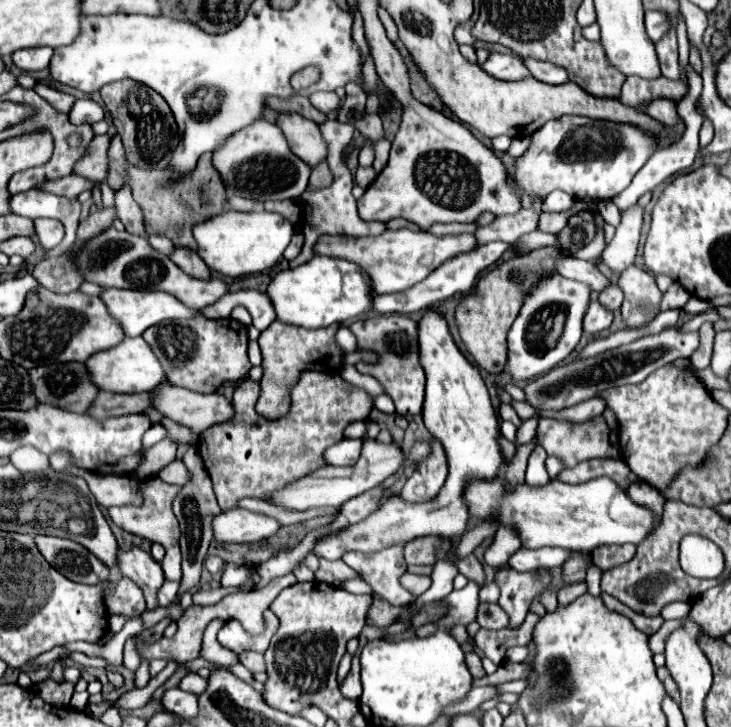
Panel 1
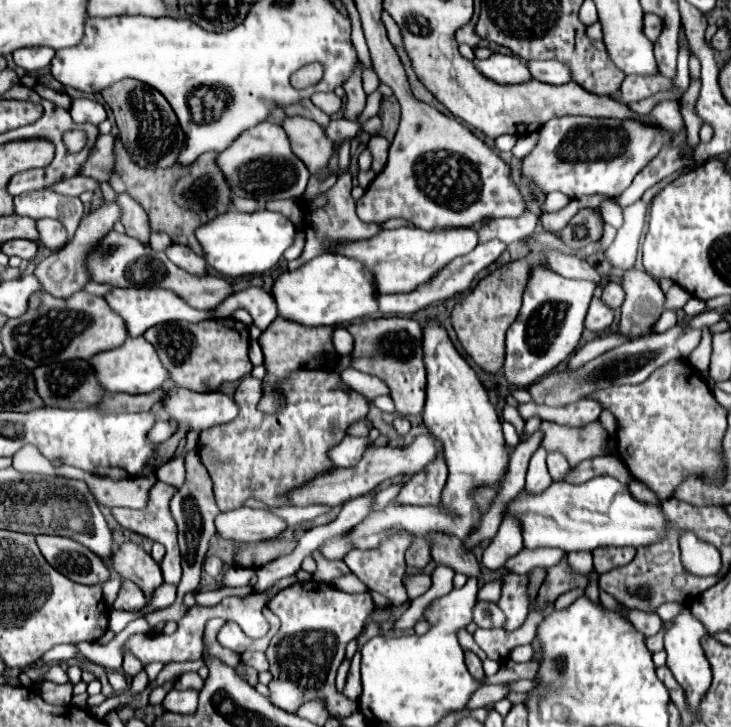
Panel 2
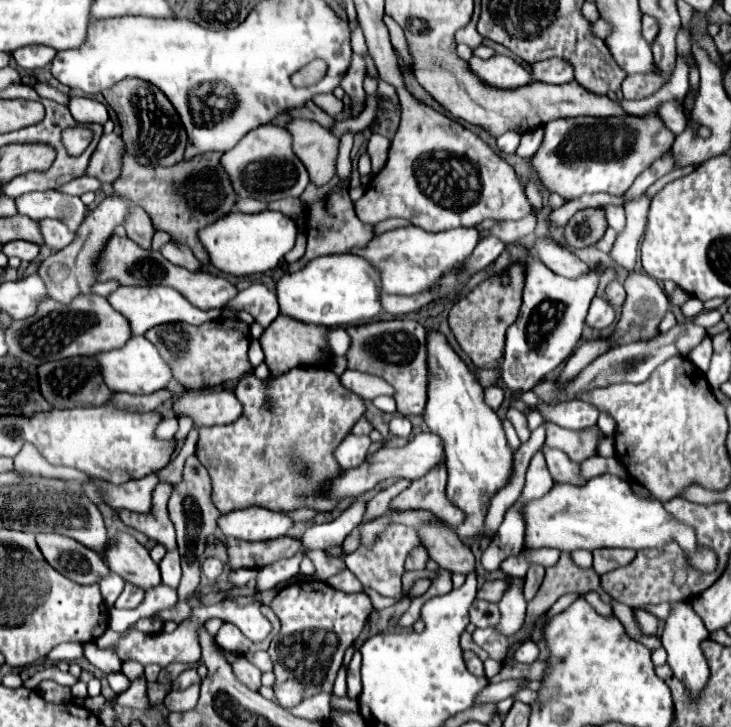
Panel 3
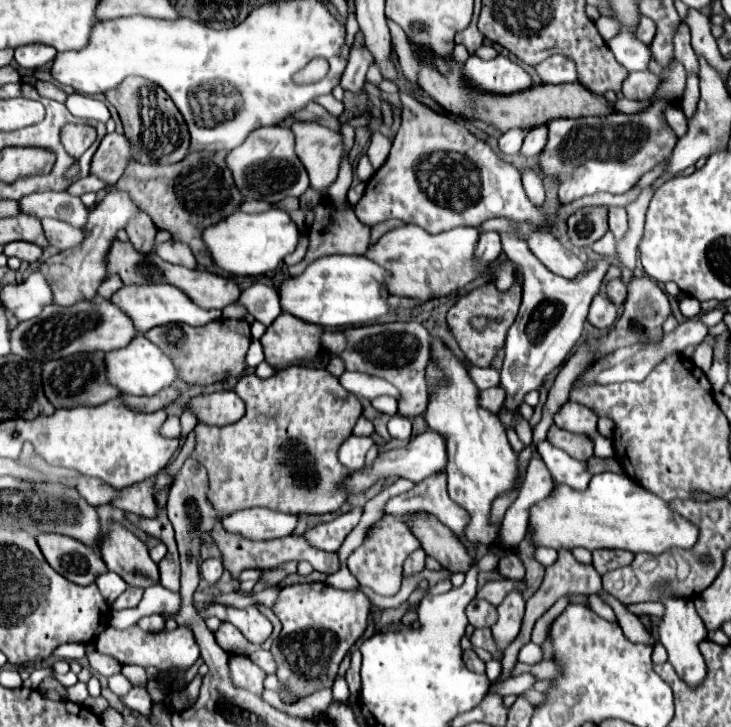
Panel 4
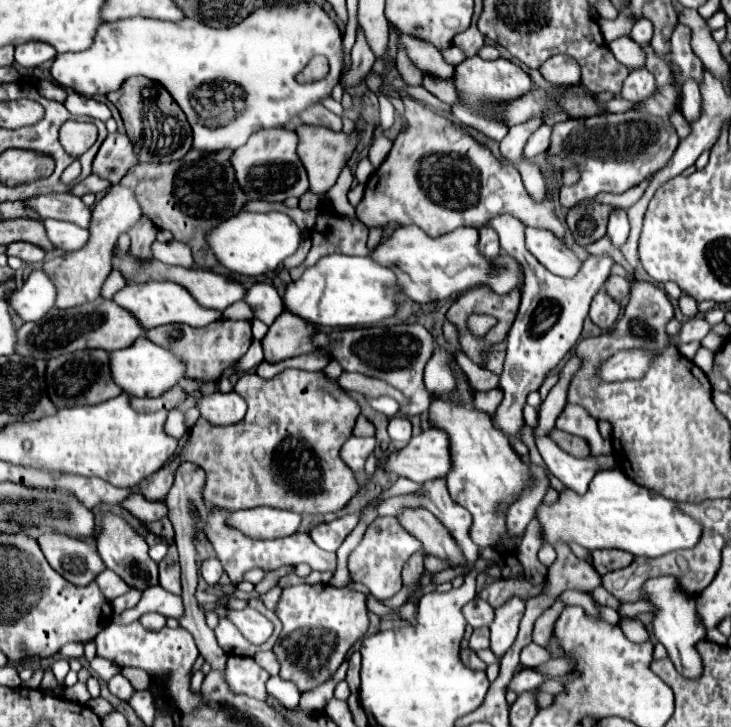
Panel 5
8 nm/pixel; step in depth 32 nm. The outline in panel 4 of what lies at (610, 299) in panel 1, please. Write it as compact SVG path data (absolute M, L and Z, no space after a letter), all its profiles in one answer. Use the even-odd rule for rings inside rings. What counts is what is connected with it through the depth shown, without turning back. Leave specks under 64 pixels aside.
M614 278L606 284L606 294L608 298L614 302L614 304L622 304L626 300L626 294L628 294L628 288L626 288L626 282L622 278Z

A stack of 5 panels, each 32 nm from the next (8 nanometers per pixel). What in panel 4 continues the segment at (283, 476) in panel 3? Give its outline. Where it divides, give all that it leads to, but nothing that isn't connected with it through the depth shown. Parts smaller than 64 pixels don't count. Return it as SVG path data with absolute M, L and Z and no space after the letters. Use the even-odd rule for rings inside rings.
M284 368L268 380L258 378L254 372L240 376L234 392L246 402L246 414L230 426L196 424L196 444L190 454L208 470L208 502L220 514L232 514L242 508L266 506L272 510L284 510L292 514L326 514L336 512L350 496L346 482L350 470L338 460L340 444L352 434L356 420L362 414L362 406L346 392L340 382L326 370L310 368Z

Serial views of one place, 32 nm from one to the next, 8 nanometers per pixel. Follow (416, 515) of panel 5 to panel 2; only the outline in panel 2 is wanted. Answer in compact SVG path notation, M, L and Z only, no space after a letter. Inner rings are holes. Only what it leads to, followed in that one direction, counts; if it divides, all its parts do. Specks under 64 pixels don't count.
M428 532L426 538L430 540L432 546L432 560L436 564L448 566L454 572L460 572L464 576L480 576L480 566L478 560L470 550L462 546L462 540L446 534L446 532Z

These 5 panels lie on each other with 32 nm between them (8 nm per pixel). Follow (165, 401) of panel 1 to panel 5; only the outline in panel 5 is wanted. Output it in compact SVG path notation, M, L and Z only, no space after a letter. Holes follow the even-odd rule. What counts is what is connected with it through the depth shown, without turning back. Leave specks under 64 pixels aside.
M214 392L198 400L202 416L212 424L236 424L246 414L246 402L236 392Z

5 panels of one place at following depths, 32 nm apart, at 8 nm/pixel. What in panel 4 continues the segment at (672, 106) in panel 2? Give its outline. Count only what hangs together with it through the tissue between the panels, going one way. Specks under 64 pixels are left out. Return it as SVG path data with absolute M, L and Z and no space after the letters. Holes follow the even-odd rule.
M674 104L674 108L668 108L666 118L668 118L670 128L672 128L678 136L684 136L684 134L688 132L688 120L686 120L686 116L684 116L684 112L680 110L678 104Z

